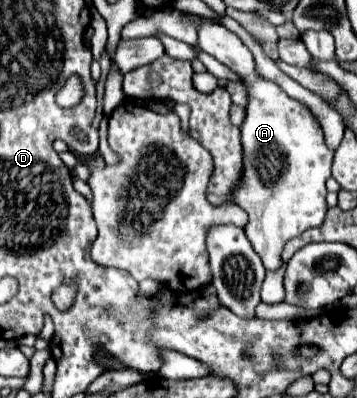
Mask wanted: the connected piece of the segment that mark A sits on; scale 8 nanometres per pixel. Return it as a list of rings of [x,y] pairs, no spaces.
[[[213,24],[211,26],[199,26],[199,48],[225,66],[229,66],[233,72],[241,76],[241,80],[249,88],[249,106],[247,106],[247,116],[241,126],[241,142],[245,150],[245,170],[243,170],[243,180],[239,182],[235,190],[235,202],[249,214],[249,222],[245,226],[245,234],[249,242],[253,244],[255,252],[263,260],[265,270],[277,270],[281,268],[281,250],[285,242],[293,236],[299,236],[307,228],[321,226],[325,220],[327,212],[327,202],[325,202],[325,180],[331,176],[331,162],[333,162],[333,152],[325,146],[323,130],[309,112],[309,108],[293,98],[289,98],[277,84],[263,80],[255,74],[255,62],[249,52],[249,48],[225,26]]]

